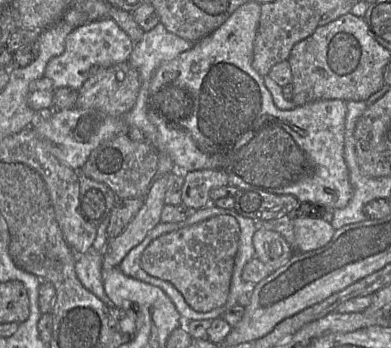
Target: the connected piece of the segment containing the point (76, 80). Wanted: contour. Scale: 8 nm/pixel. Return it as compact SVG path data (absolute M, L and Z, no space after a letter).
M106 17L85 23L67 36L64 52L49 60L44 76L53 82L55 89L68 87L79 90L98 67L128 62L134 44L111 18Z

